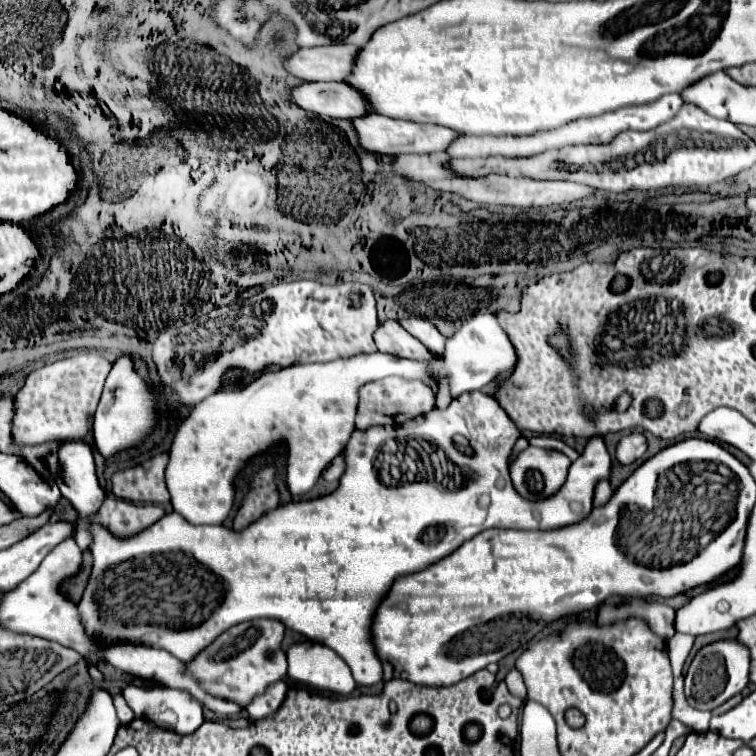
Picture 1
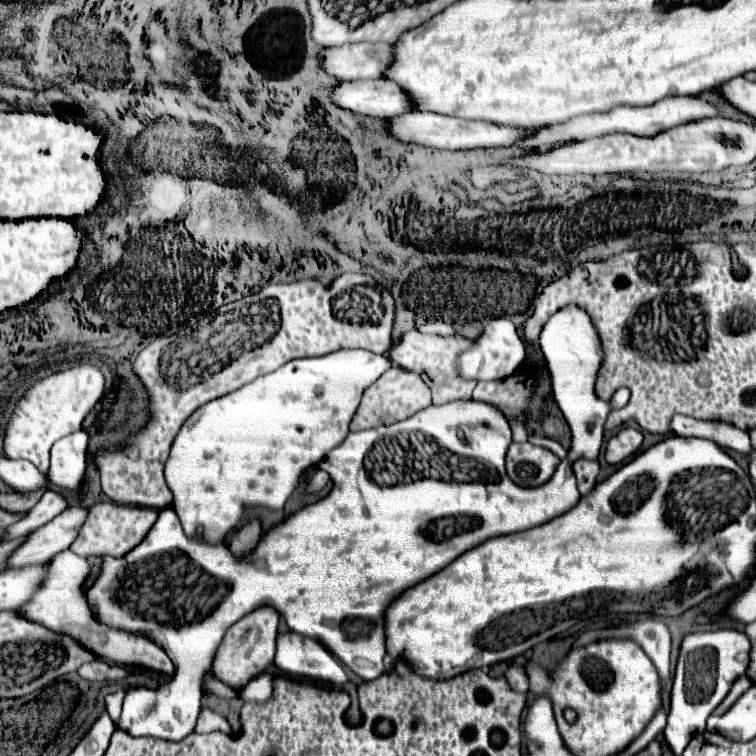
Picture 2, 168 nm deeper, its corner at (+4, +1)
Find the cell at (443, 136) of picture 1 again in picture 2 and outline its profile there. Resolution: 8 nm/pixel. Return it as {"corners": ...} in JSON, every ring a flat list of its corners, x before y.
{"corners":[[413,110,411,114,401,114,399,118,389,118,387,120,387,132,397,142,419,144,419,146,439,148,439,150,469,150,469,148,513,146,523,136,533,134,533,130,495,126,495,124,487,124,487,122,471,122,471,120,441,116,441,114,433,114,433,112,417,112,417,110]]}

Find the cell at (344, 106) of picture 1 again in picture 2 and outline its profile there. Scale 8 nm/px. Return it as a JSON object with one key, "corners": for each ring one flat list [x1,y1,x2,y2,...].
{"corners":[[383,78,367,82,339,82,331,90,331,100,343,110,353,110,355,114,381,120,413,110,403,88]]}

